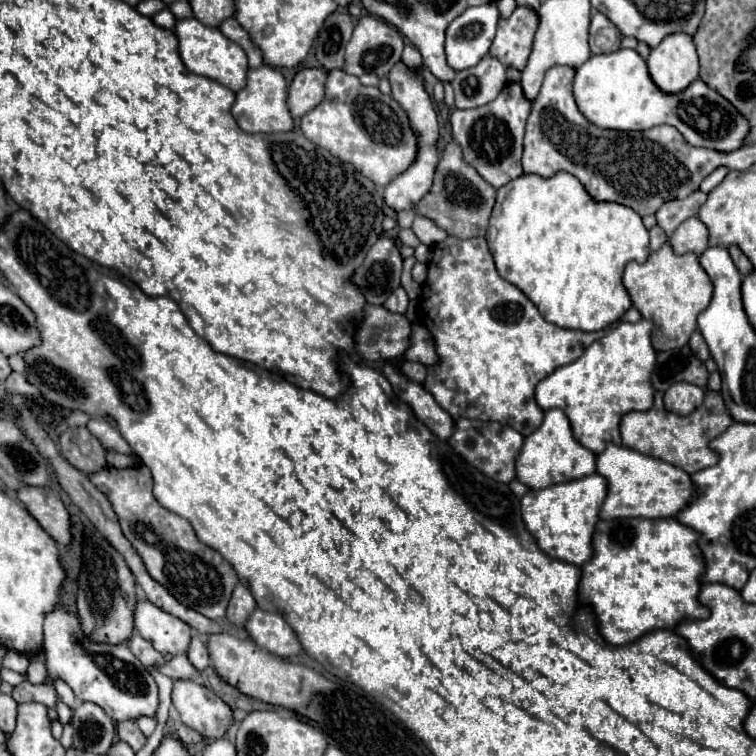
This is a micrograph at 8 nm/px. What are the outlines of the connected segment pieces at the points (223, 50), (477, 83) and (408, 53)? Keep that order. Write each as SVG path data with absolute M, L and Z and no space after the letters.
M190 17L190 19L176 21L174 35L178 37L180 59L188 71L192 71L196 75L210 77L218 83L224 83L232 91L238 91L238 89L242 89L242 85L246 85L248 59L246 59L244 49L240 45L236 45L234 41L226 39L216 27L208 27L208 25L200 23L198 19Z
M484 57L478 65L456 73L452 81L456 109L474 109L494 101L506 83L506 67L494 57Z
M406 45L404 47L404 53L402 53L402 63L408 67L408 69L418 69L422 65L422 57L420 57L420 51L414 47L414 45Z

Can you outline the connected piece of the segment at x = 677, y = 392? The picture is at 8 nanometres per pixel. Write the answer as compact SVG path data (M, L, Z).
M682 381L678 385L672 385L664 393L664 407L666 411L676 415L688 415L702 405L702 399L704 399L704 389L698 389L696 385L686 385Z

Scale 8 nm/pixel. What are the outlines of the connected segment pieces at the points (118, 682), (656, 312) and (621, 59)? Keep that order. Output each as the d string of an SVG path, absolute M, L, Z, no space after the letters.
M60 603L60 607L50 611L44 619L44 651L50 683L32 685L30 681L22 681L12 691L12 697L16 701L38 701L46 707L56 705L56 691L52 679L60 677L72 687L78 701L90 701L100 705L114 721L138 719L140 715L156 715L158 687L146 667L122 643L108 645L90 641L82 631L80 617L68 611L66 603Z
M668 243L650 253L646 263L642 265L630 261L624 269L624 285L632 297L634 307L642 313L644 319L654 323L652 347L656 351L684 347L696 329L698 313L706 309L712 297L712 281L702 269L698 255L674 255Z
M618 49L618 51L608 53L608 55L592 55L584 65L580 65L576 69L572 91L574 91L574 99L576 99L580 113L600 129L644 131L644 129L650 129L654 125L666 123L666 125L676 127L690 145L708 147L708 149L716 149L716 151L724 151L724 153L740 149L744 145L746 135L750 133L750 121L744 115L740 115L740 111L734 105L730 105L730 101L726 101L718 91L710 89L700 79L694 81L686 91L682 91L678 95L662 93L654 85L654 81L650 79L648 69L646 69L646 61L634 49Z

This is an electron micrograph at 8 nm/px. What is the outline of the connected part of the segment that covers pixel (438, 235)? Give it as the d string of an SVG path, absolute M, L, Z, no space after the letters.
M416 215L414 223L412 223L412 231L414 231L416 237L420 239L420 243L424 243L424 245L428 245L428 247L432 247L434 243L444 241L444 239L448 237L448 235L446 235L442 229L438 229L428 217L422 217L422 215Z

